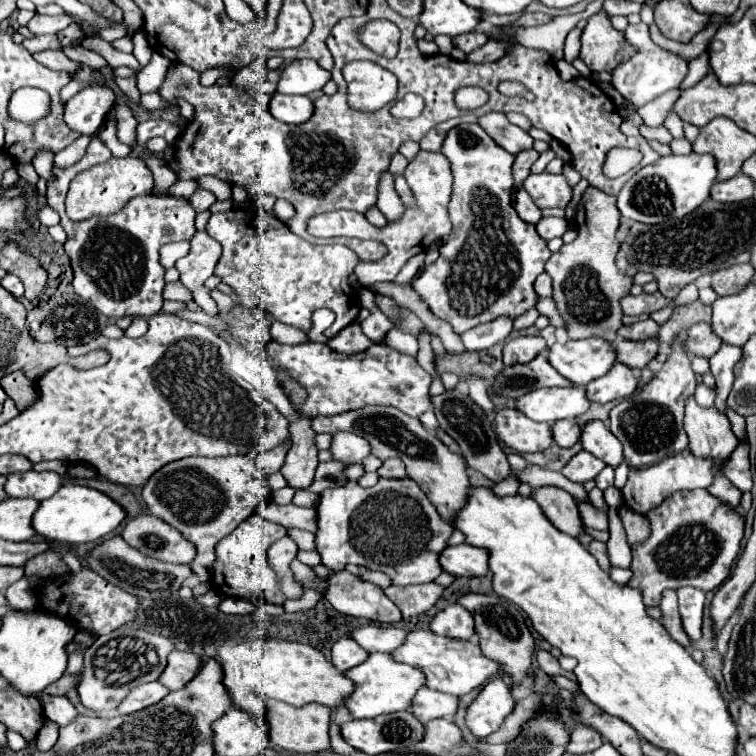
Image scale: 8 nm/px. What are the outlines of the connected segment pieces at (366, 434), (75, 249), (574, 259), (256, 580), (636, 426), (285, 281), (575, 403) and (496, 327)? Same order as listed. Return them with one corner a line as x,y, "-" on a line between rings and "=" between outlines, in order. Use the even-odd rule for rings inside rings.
364,406
352,412
342,412
340,416
316,418
312,420
312,428
314,432
328,432
328,434
344,430
354,432
364,440
368,440
368,444
372,446
372,454
380,460
398,456
406,464
406,476
418,482
418,486
432,500
440,516
444,516
448,522
452,522
456,508
464,506
470,488
464,458
460,454
450,452
448,446
442,444
432,432
428,432
418,418
410,418
392,406
=
92,136
88,150
80,162
70,168
52,168
52,178
48,180
46,200
48,206
58,210
62,226
68,232
64,244
74,270
74,290
80,298
90,300
94,308
108,318
124,316
144,316
150,318
162,310
162,290
164,290
164,268
158,262
158,250
162,244
190,240
194,228
194,208
184,198
174,198
170,194
144,194
132,198
120,212
110,216
92,216
88,220
74,222
66,216
64,198
70,180
94,164
110,160
110,150
98,138
=
588,186
582,202
578,204
578,212
574,218
574,226
578,228
578,238
570,244
564,244
556,254
550,256
546,262
546,272
550,274
554,282
554,304
564,318
566,332
572,340
580,338
602,338
606,342
616,340
616,330
620,328
618,312
614,304
618,304
618,298
624,298
632,286
632,278
622,274
616,264
616,252
618,252
618,242
614,238
618,230
618,220
620,212
616,208
616,196
606,194
594,186
-
582,304
594,304
596,314
600,316
588,316
586,306
=
252,514
248,520
244,520
230,536
220,540
216,546
216,576
212,588
216,588
220,594
234,596
234,598
260,598
268,604
284,604
286,598
280,592
274,572
268,568
266,552
272,544
272,540
278,540
280,536
286,536
286,528
280,524
274,524
260,514
=
678,336
672,340
672,354
658,372
640,392
620,400
610,410
610,430
624,446
624,460
630,468
648,468
664,458
670,458
688,446
684,432
684,398
694,394
692,388
692,366
686,350
686,342
=
262,206
216,212
210,216
206,232
222,244
222,256
214,274
236,292
242,306
264,308
276,320
296,326
302,332
312,326
310,318
314,310
330,308
336,314
336,320
326,332
328,338
334,338
342,328
358,318
358,292
352,292
348,282
348,276
358,264
358,256
348,246
310,244
288,230
284,222
=
540,388
516,400
516,408
536,422
554,424
562,418
576,418
588,410
586,388
=
500,316
488,324
482,324
464,332
460,338
466,350
486,350
496,342
502,342
504,338
508,338
510,332
512,332
512,318

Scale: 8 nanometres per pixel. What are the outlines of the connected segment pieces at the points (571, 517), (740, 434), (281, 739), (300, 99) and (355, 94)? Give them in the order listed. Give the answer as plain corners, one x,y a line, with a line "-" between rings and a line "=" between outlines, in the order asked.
542,486
542,488
538,488
534,500
540,504
546,518
560,532
574,536
574,538
584,534
584,522
580,518
578,504
568,492
554,488
554,486
=
726,406
726,416
728,416
730,424
732,424
732,430
734,430
736,438
738,438
738,440
740,440
740,438
744,438
744,434
746,434
746,424
744,424
744,418
742,418
740,414
736,414
730,406
=
260,700
264,710
260,716
268,718
268,738
270,746
278,746
288,752
296,754
308,754
308,752
318,752
330,748
330,738
328,738
328,724
330,724
330,708
322,704
306,704
306,706
290,706
284,702
276,700
=
274,92
270,102
270,112
280,122
302,124
312,116
314,104
308,96
288,96
288,94
=
352,62
344,68
344,80
348,84
348,104
350,108
360,112
380,110
382,106
394,102
398,92
396,76
392,72
374,62
370,62
370,66
368,70
362,70
366,68
362,66
362,62

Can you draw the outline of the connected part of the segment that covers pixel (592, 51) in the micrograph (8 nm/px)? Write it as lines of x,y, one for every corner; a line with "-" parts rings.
600,10
588,18
582,30
580,58
592,72
610,72
616,64
622,64
632,54
632,48
624,40
624,34
614,30
608,14

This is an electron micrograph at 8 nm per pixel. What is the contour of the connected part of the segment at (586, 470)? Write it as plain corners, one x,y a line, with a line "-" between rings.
580,450
580,452
564,466
562,474
564,474
568,480
572,480
572,482
584,484
584,482
588,482
588,480
594,480
604,466
606,466
606,464
604,464
600,458
592,456
592,454
586,452
586,450

